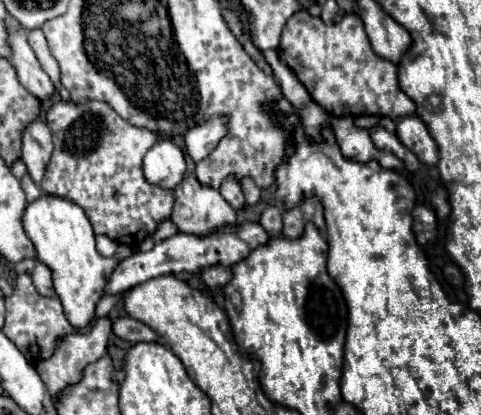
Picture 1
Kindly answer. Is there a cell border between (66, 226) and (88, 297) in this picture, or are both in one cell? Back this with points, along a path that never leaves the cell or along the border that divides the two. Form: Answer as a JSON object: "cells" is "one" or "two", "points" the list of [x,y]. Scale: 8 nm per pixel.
{"cells":"one","points":[[88,286]]}

